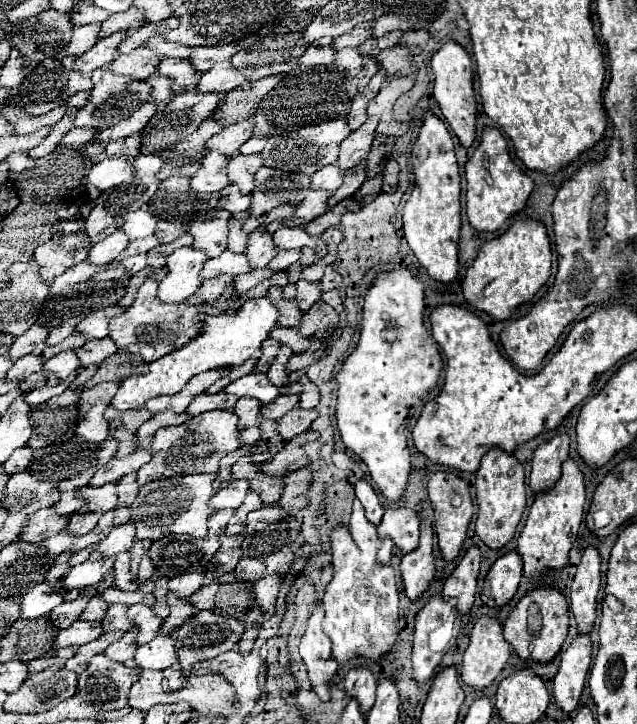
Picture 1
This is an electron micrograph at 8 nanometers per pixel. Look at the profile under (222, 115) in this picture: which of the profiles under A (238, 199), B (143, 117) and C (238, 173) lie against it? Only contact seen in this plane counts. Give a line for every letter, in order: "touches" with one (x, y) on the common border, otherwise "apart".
A: apart
B: apart
C: apart

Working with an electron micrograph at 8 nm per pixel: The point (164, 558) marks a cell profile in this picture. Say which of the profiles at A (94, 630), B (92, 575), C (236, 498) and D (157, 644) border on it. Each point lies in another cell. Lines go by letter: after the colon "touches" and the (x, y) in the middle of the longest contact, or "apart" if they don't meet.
A: apart
B: apart
C: touches (225, 509)
D: apart

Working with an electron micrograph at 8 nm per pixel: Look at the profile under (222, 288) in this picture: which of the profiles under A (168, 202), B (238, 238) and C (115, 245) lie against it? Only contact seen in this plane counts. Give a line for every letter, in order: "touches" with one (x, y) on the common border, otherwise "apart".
A: apart
B: apart
C: apart

